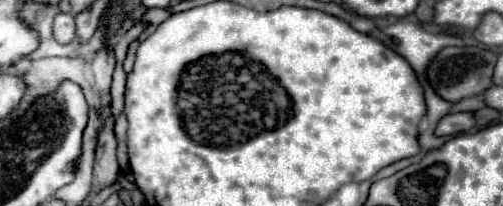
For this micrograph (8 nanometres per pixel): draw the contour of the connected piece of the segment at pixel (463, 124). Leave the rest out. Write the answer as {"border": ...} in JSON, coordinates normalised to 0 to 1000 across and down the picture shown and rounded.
{"border":[[[911,544],[911,553],[887,553],[863,650],[867,660],[907,660],[915,641],[930,641],[942,612],[942,563],[934,544]]]}

